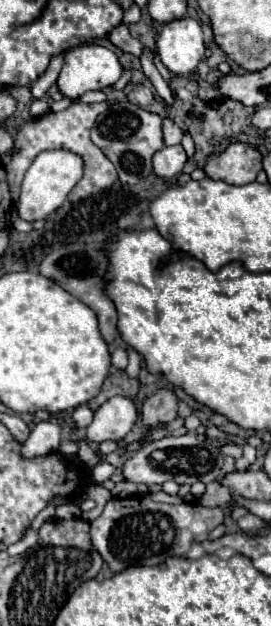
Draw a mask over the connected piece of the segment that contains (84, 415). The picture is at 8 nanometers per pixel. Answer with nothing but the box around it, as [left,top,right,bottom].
[72,405,94,429]

